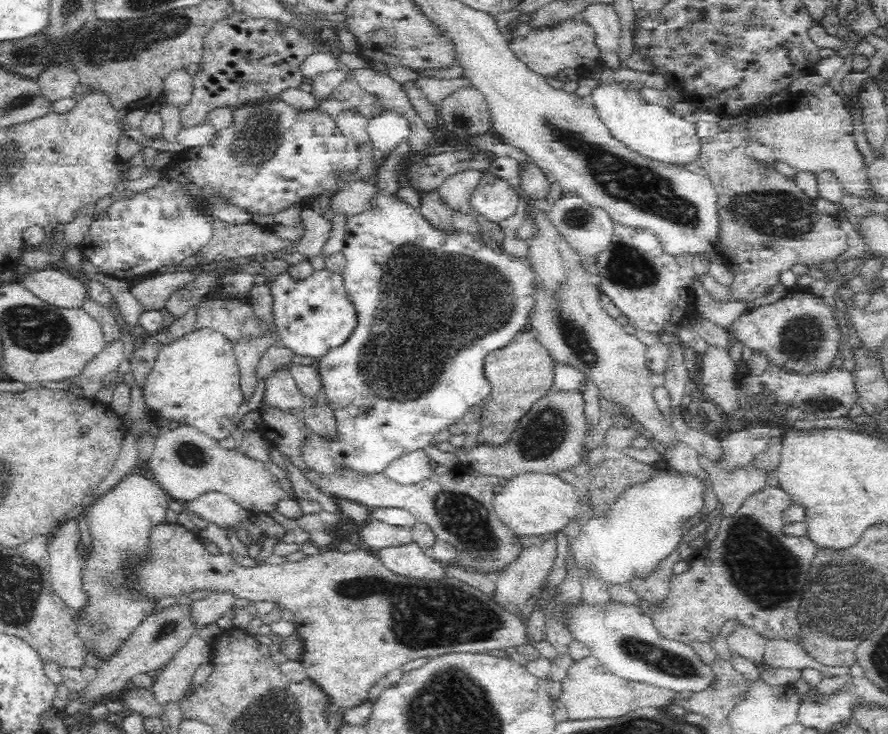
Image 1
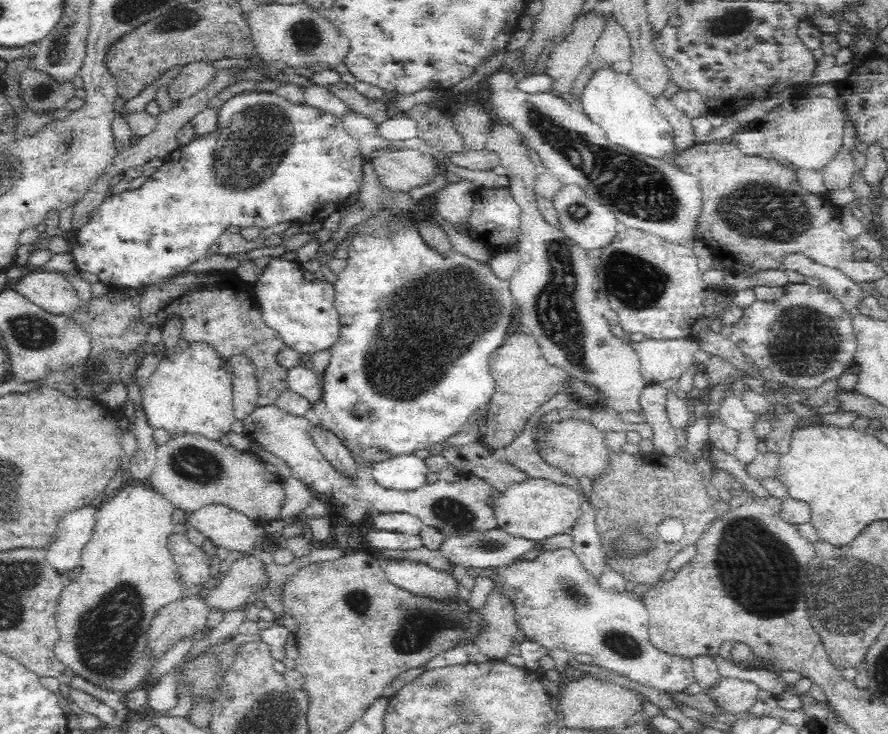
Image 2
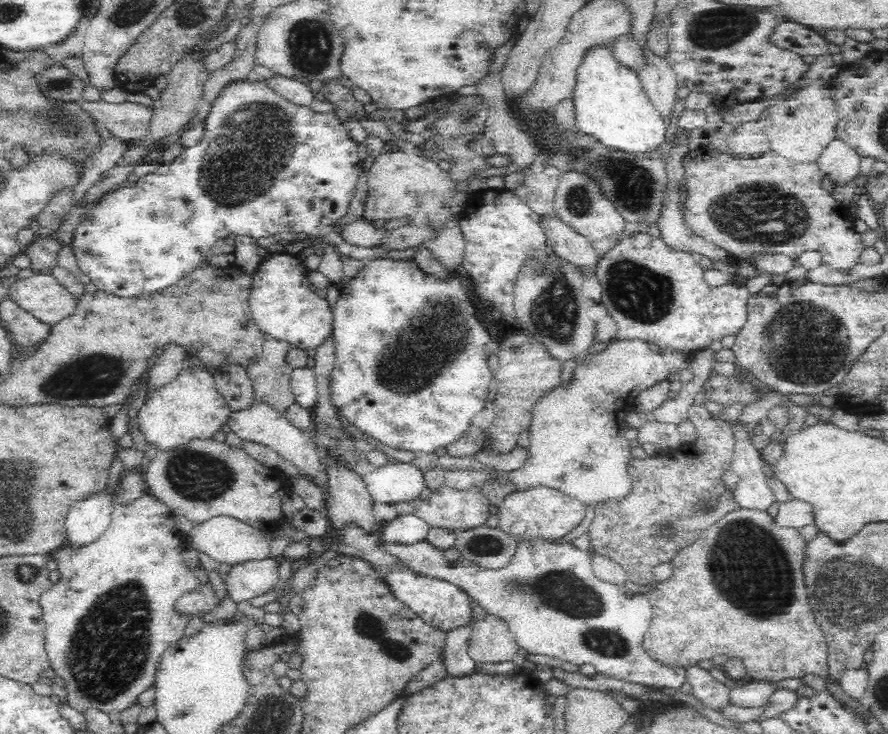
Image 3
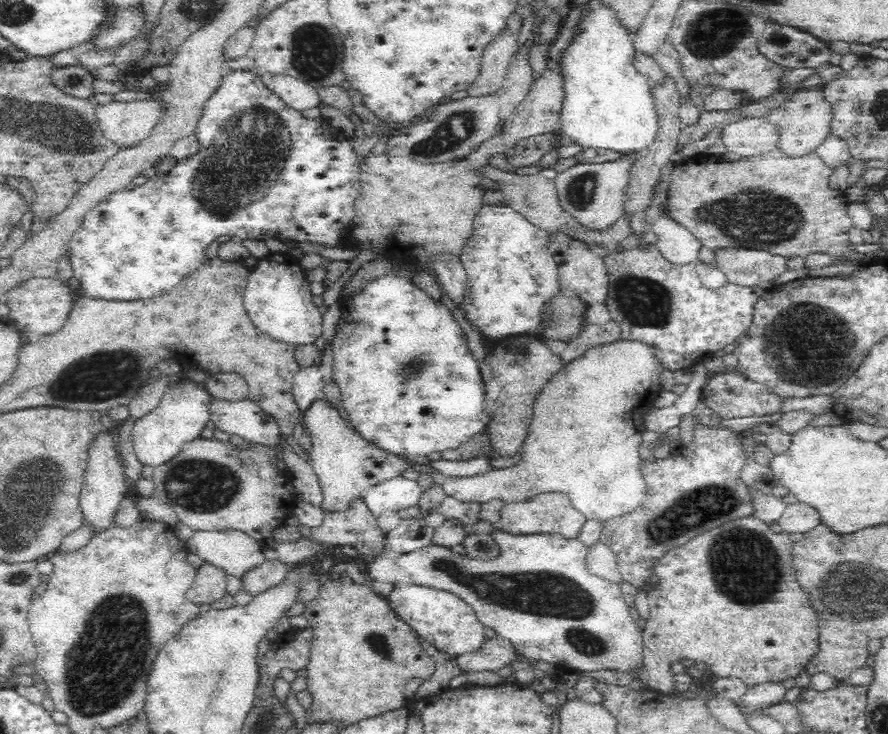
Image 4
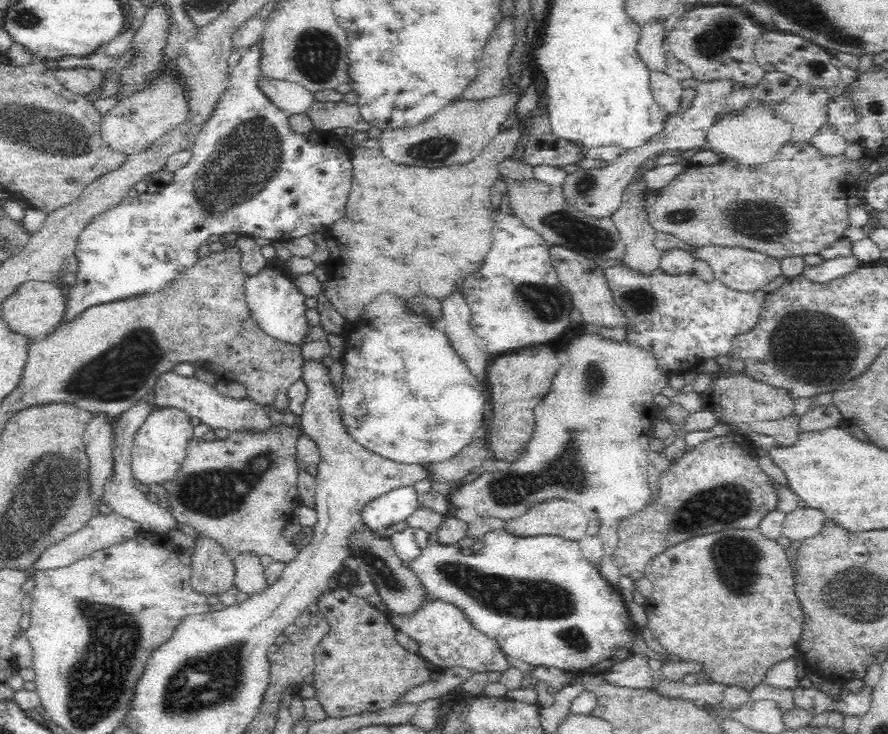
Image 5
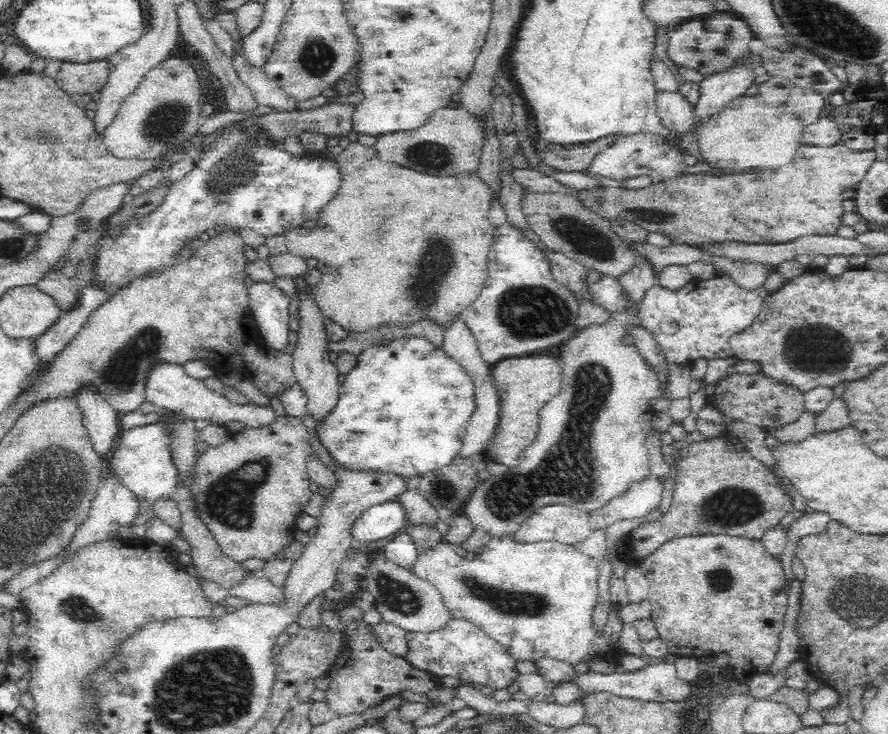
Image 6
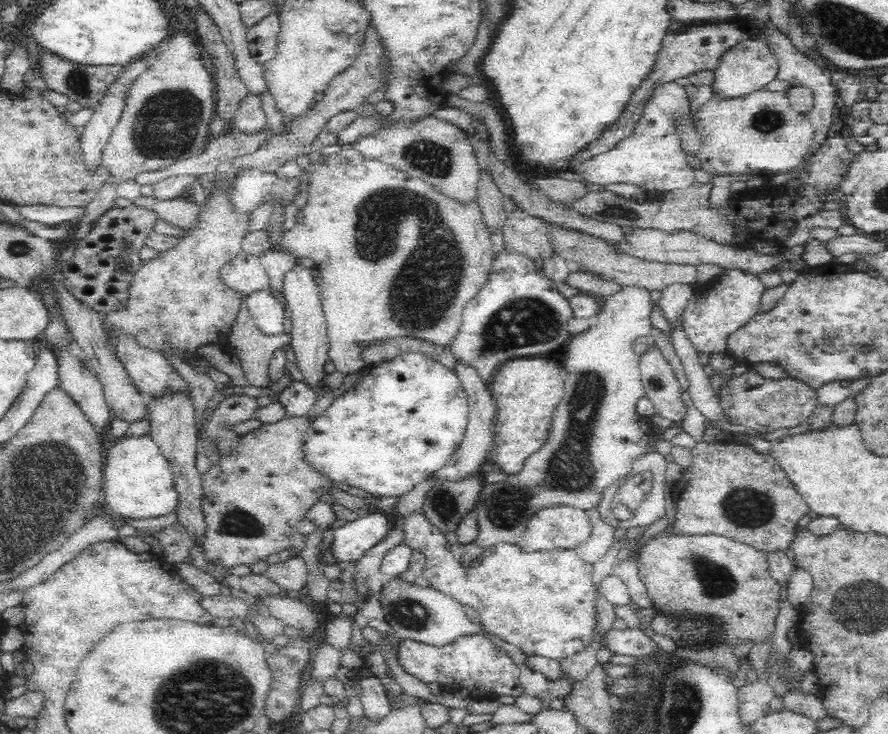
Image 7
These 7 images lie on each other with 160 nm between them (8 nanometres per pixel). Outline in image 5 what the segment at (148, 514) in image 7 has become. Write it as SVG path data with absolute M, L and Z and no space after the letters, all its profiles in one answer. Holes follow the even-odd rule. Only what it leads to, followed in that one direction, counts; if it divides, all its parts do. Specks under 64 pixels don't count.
M166 405L154 409L142 426L136 432L131 448L131 472L134 478L138 478L147 486L162 484L166 480L174 480L176 473L180 470L186 454L188 454L188 443L191 441L192 415L184 409Z

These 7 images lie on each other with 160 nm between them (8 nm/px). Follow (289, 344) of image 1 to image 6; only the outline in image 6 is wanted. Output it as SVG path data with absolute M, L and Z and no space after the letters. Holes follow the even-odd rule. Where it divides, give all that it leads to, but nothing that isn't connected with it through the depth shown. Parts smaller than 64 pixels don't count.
M253 281L247 287L251 317L265 343L279 351L288 344L290 298L272 281Z

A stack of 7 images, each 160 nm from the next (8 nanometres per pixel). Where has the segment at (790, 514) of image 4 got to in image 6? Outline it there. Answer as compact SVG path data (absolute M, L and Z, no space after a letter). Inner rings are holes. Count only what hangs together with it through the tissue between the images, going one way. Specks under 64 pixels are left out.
M808 511L800 516L798 520L794 520L790 526L788 526L787 541L784 550L781 552L781 562L784 567L784 573L786 573L787 580L793 580L793 572L791 567L791 560L793 558L795 546L804 538L804 536L815 535L816 533L822 533L828 528L828 524L832 518L825 513L818 513Z

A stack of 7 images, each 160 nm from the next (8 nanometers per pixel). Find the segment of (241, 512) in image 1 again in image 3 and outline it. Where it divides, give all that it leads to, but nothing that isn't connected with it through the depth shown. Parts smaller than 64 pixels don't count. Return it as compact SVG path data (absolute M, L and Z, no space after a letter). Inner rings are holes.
M214 516L206 522L195 524L191 530L191 538L188 544L194 549L210 556L212 560L232 565L251 560L269 558L270 541L274 537L273 532L262 532L246 522L241 522L230 516Z

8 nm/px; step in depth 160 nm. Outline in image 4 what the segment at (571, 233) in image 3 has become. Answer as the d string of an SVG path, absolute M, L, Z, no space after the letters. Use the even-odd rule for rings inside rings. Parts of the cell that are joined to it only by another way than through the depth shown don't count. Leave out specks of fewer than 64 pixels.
M552 232L550 233L549 249L557 265L559 284L563 288L568 288L574 293L578 293L578 296L582 297L588 306L596 302L605 304L605 296L608 292L605 263L600 256L595 256L592 253L586 241L572 239L564 233Z

